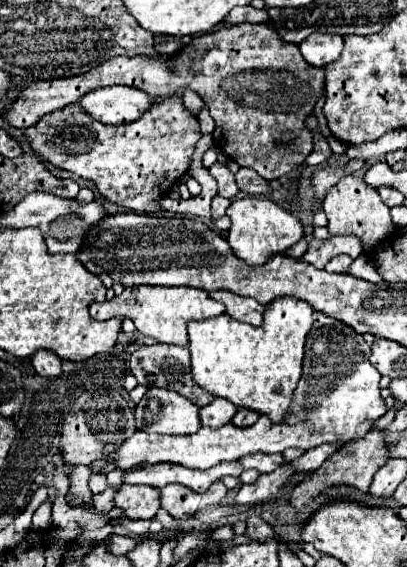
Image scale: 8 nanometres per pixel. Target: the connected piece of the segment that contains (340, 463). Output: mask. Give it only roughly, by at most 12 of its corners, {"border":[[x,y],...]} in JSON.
{"border":[[384,429],[344,443],[294,487],[300,509],[328,485],[368,491],[388,461]]}

